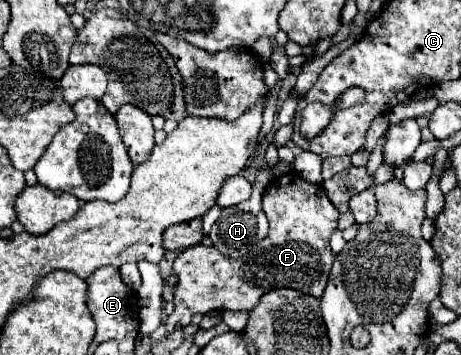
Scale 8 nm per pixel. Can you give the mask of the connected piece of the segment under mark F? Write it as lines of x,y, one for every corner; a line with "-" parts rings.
288,173
266,187
262,205
270,221
270,231
260,243
262,251
244,259
228,259
218,253
218,249
204,245
180,251
174,261
174,275
178,277
178,283
174,289
174,313
166,319
166,335
170,335
178,323
190,325
194,313
206,315
210,311
226,309
250,311
270,289
290,287
312,297
320,297
324,293
334,261
328,241
340,217
332,201
326,193
322,193
320,185
304,181
298,173

